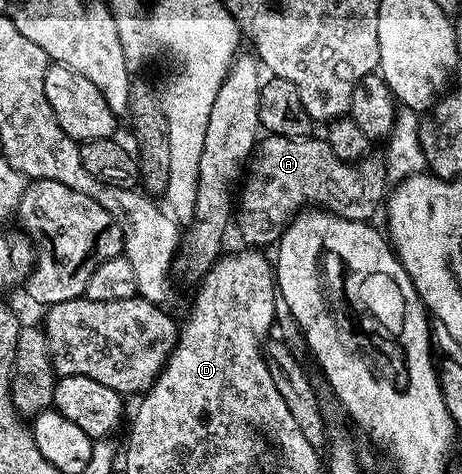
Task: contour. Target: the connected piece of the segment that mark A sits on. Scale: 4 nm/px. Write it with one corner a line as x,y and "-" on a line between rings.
267,134
257,144
252,156
252,162
245,172
246,184
242,187
242,200
236,203
236,227
242,234
243,244
253,245
258,249
277,244
284,229
297,217
303,209
325,209
331,215
338,215
348,221
365,223
373,220
374,214
379,214
384,200
388,195
388,180
386,178
385,161
381,154
367,154
357,161
347,161
336,157
326,144
325,138
307,137
305,139
289,139
283,135

